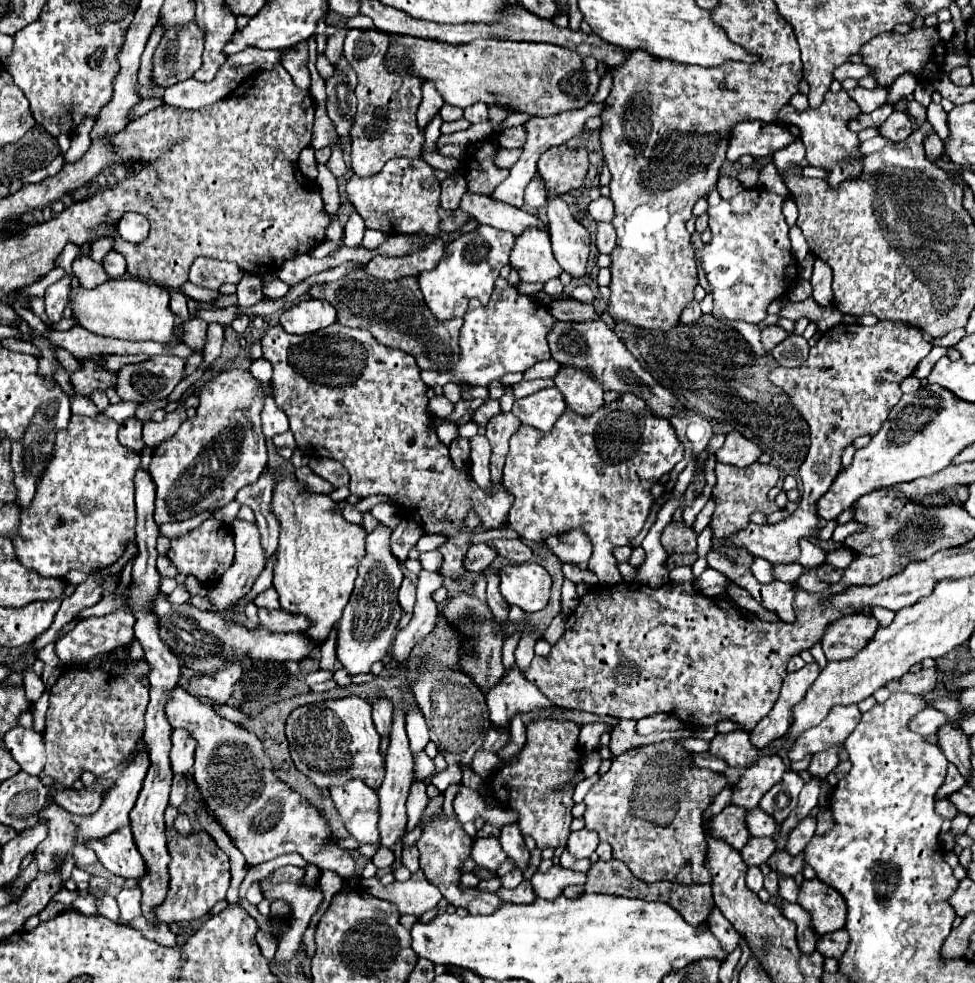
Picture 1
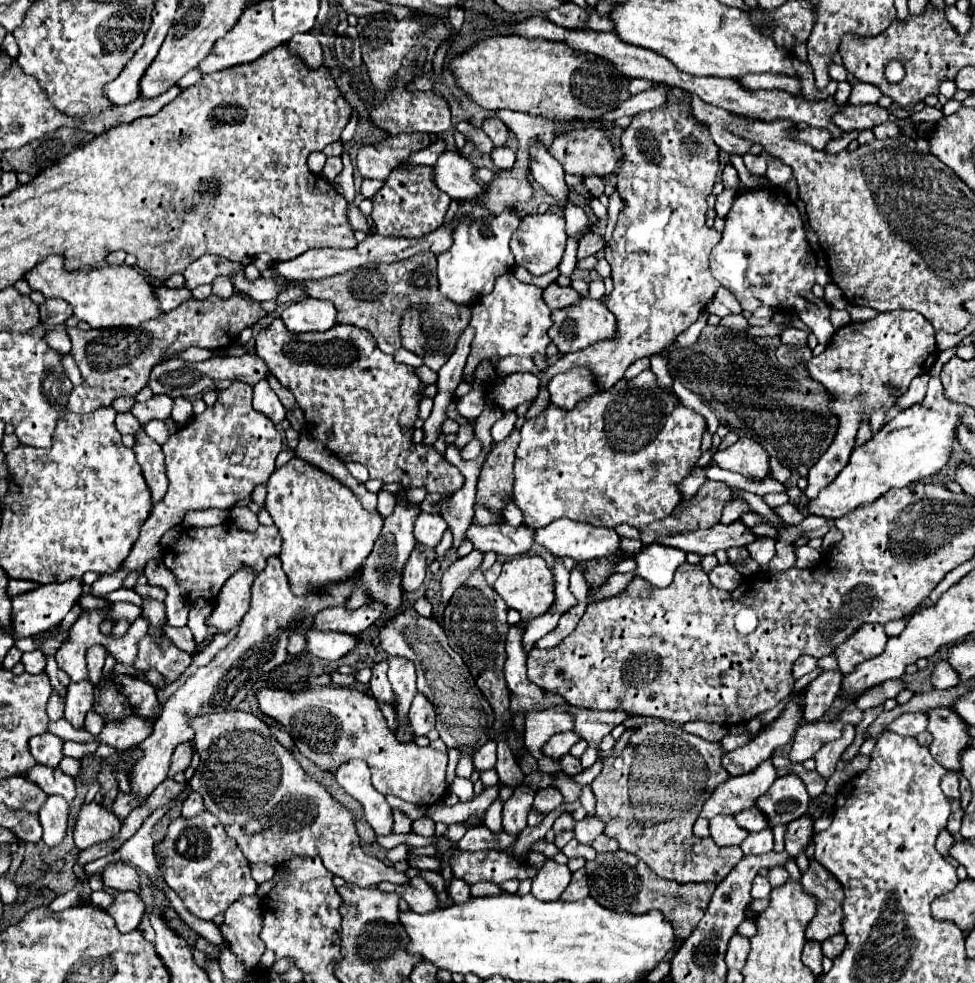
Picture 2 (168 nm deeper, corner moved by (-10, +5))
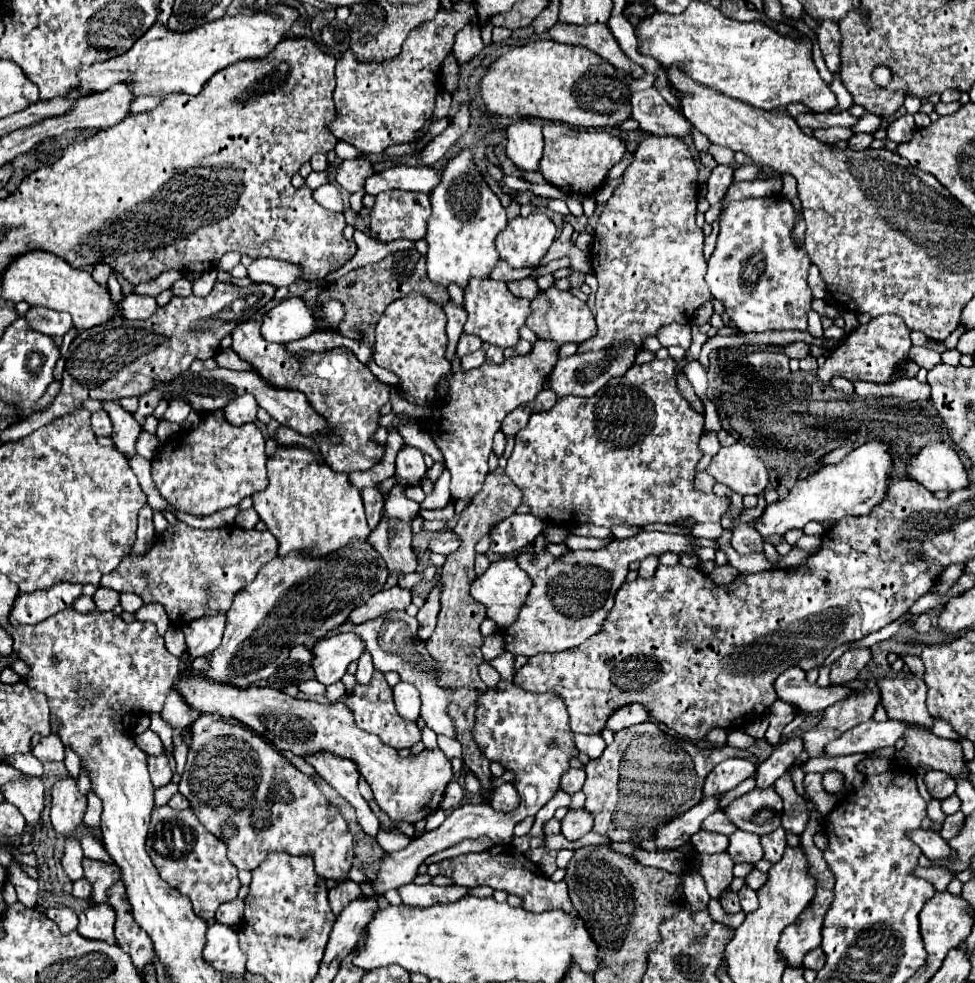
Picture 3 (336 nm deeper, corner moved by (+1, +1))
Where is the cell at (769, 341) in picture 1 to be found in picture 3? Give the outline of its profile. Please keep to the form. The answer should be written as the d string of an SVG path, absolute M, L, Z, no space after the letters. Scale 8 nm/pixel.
M794 342L794 344L784 346L784 354L788 358L798 358L800 360L800 358L806 358L810 354L810 346L804 344L804 342Z

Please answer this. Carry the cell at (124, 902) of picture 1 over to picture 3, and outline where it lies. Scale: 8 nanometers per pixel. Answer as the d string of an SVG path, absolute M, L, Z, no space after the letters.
M108 904L90 906L80 914L78 934L82 934L84 938L104 940L108 944L116 944L114 920L116 920L116 912Z

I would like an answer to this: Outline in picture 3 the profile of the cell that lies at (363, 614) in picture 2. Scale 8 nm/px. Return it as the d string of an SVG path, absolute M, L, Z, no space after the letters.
M394 586L390 590L382 590L378 594L374 594L374 598L368 600L368 604L356 608L350 614L350 620L354 624L358 622L366 622L370 618L378 618L380 614L386 614L390 610L406 610L412 602L412 592L408 588L400 588Z

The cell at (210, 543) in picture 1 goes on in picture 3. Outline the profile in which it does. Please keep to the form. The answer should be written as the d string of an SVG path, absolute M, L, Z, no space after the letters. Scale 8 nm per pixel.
M184 522L168 526L144 554L126 554L118 570L104 574L100 586L116 592L134 592L144 604L162 604L172 624L186 624L194 618L226 614L230 604L258 570L278 556L278 540L266 530L242 530L238 526L198 530Z

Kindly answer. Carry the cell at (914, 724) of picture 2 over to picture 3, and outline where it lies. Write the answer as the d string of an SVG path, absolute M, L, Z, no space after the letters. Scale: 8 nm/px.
M868 720L846 730L840 738L828 742L824 746L824 756L848 756L894 746L896 740L902 738L904 730L906 724L900 720L886 720L886 722Z

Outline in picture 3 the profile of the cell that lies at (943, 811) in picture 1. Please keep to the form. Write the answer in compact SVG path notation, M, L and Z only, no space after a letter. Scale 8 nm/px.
M928 770L926 776L924 776L924 782L926 782L926 788L928 788L930 796L938 798L938 800L944 800L944 798L952 796L954 790L956 790L956 782L950 774Z

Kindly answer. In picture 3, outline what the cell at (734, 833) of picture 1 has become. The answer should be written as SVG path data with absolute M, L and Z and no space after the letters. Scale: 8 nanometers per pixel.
M696 832L692 838L692 848L700 854L716 854L716 852L726 852L728 848L728 838L722 834L712 834L712 832Z

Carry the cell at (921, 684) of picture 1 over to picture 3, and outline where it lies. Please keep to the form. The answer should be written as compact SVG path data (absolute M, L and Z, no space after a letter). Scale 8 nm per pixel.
M798 666L782 672L774 682L780 700L792 704L800 712L822 712L834 702L846 698L850 690L846 686L819 687L806 680L806 672Z

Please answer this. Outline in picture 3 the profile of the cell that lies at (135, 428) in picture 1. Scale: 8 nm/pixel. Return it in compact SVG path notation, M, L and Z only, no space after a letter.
M98 410L92 414L92 430L96 436L110 436L112 434L112 422L110 418L106 416L104 410Z

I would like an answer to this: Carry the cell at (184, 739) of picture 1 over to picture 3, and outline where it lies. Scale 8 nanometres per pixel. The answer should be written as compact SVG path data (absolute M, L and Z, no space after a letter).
M164 754L162 756L150 756L148 758L148 770L150 770L150 776L152 776L152 784L156 788L166 786L172 780L172 770L170 770Z

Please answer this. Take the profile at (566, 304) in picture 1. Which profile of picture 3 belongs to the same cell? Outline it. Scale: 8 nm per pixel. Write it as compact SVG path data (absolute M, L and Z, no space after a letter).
M524 278L524 280L514 280L514 282L506 282L508 290L514 294L514 296L522 296L522 298L536 298L538 296L538 288L536 288L536 282L534 278Z

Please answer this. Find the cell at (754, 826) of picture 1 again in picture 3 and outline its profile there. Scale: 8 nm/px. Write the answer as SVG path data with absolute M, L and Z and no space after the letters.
M718 810L718 814L710 814L710 818L706 818L706 822L702 822L702 830L730 836L736 828L734 828L734 824L726 818L726 814L724 814L722 810Z

